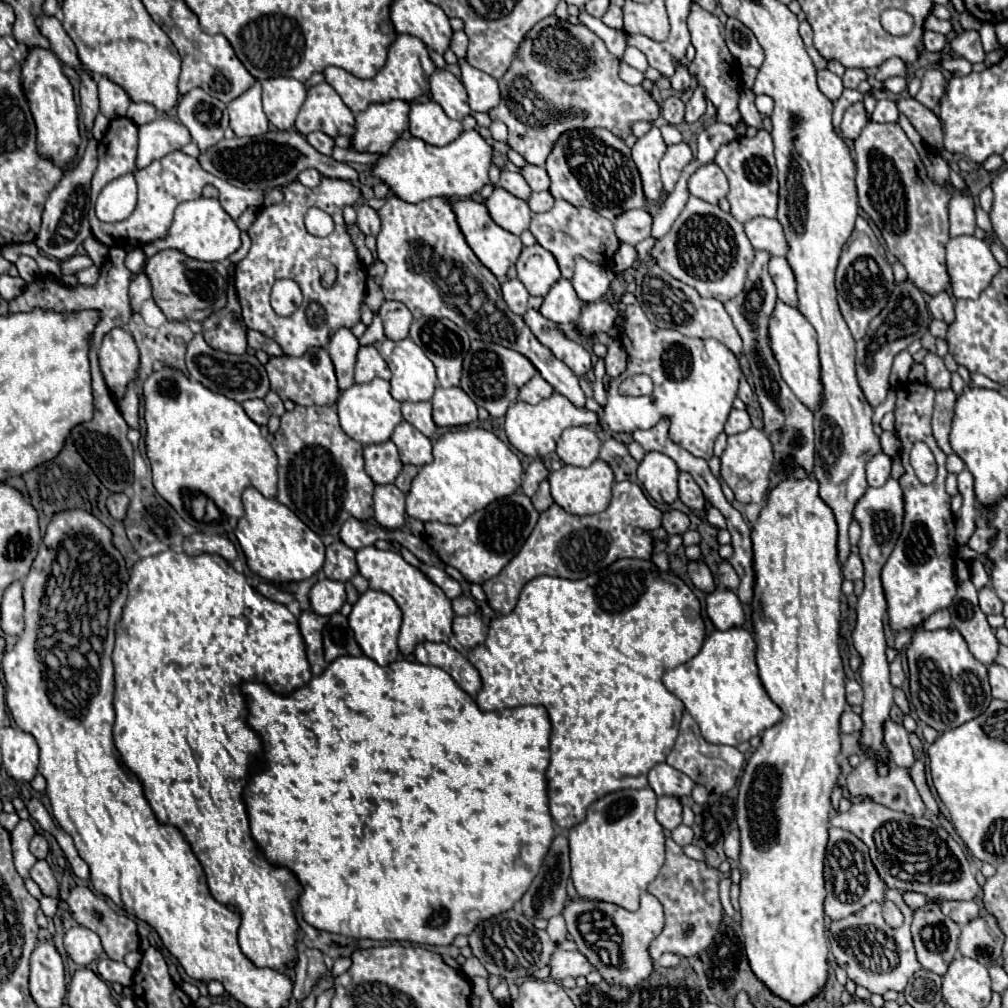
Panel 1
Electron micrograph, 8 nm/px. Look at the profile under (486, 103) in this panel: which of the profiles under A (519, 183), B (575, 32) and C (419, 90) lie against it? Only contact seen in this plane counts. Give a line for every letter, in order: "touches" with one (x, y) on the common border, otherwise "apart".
A: apart
B: touches (499, 97)
C: apart

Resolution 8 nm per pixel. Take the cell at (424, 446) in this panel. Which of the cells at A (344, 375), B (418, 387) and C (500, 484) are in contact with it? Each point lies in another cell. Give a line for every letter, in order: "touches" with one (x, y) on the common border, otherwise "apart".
A: apart
B: apart
C: touches (432, 455)

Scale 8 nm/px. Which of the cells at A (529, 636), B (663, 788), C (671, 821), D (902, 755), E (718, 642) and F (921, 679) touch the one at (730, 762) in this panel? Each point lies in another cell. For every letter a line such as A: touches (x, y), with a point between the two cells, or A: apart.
A: touches (679, 724)
B: touches (680, 771)
C: apart
D: apart
E: touches (702, 734)
F: apart

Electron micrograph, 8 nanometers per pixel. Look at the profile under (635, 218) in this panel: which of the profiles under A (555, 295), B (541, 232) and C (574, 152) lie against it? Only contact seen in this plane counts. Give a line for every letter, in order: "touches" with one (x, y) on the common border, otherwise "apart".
A: apart
B: touches (614, 232)
C: touches (628, 209)

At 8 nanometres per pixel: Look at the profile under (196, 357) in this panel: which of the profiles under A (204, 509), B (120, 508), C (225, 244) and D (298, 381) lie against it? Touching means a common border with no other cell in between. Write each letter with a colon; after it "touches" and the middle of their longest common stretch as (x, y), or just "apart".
A: touches (214, 391)
B: apart
C: apart
D: touches (267, 376)

